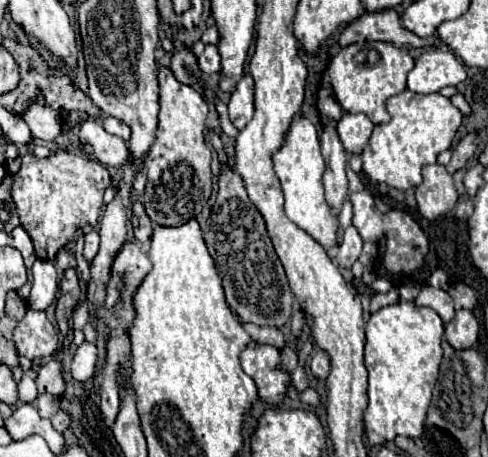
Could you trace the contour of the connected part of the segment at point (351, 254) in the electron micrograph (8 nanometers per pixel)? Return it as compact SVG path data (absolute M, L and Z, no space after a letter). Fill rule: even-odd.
M348 226L344 230L344 238L342 238L342 244L338 250L338 264L350 268L352 262L358 260L360 252L362 252L362 238L354 226Z

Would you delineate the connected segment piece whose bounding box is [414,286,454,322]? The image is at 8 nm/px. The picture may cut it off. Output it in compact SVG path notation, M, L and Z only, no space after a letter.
M424 286L424 290L418 294L418 298L414 302L416 302L416 306L428 306L428 308L436 310L444 322L450 322L454 318L452 298L448 296L448 292L440 290L440 288Z

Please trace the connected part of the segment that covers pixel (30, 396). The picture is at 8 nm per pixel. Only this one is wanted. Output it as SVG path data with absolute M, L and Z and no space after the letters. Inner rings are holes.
M24 375L22 380L18 382L18 398L20 398L20 402L34 402L36 396L38 396L38 390L36 390L35 381Z

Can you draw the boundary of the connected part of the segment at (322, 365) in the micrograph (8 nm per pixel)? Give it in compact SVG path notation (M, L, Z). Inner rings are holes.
M316 350L310 360L310 374L316 380L326 380L328 372L330 372L330 356L326 356L326 352L322 350Z

